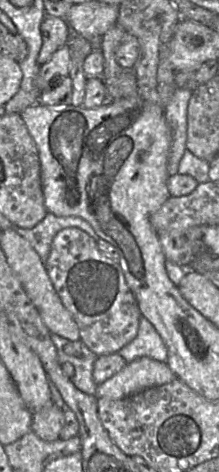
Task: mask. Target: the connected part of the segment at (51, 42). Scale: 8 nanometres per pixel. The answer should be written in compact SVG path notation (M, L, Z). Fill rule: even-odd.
M45 16L40 25L42 46L37 57L41 66L48 62L52 55L62 46L68 43L71 29L62 18Z

